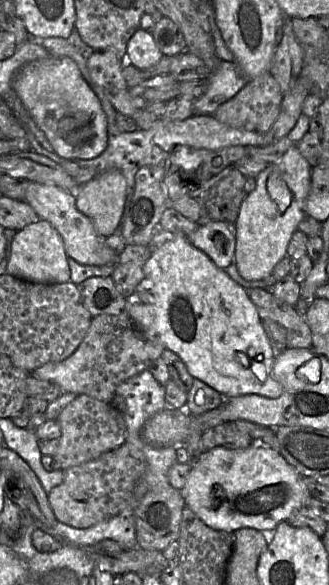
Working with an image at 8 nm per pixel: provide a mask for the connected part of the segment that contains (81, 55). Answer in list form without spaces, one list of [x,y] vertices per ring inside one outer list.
[[[76,28],[68,38],[40,38],[29,35],[29,41],[42,46],[49,52],[50,56],[72,59],[86,82],[93,85],[88,71],[88,60],[95,50],[83,42]]]

